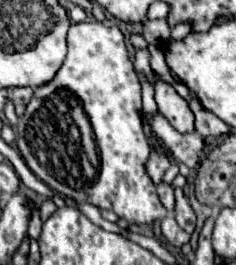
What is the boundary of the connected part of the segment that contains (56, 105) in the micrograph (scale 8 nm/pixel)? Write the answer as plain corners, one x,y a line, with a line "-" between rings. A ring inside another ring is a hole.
97,20
73,24
69,28
67,58
53,80
35,88
31,102
27,104
27,110
17,124
17,146
33,174
59,194
65,194
73,200
89,202
97,208
113,210
119,218
125,218
131,224
149,224
167,216
167,210
159,202
155,184
151,184
151,178
147,176
147,160
151,154
151,146
147,144
147,138
143,134
141,84
129,60
125,38
117,28
107,28
-
75,102
81,104
91,122
97,142
97,150
93,152
87,150
85,144
77,144
79,128
73,120

